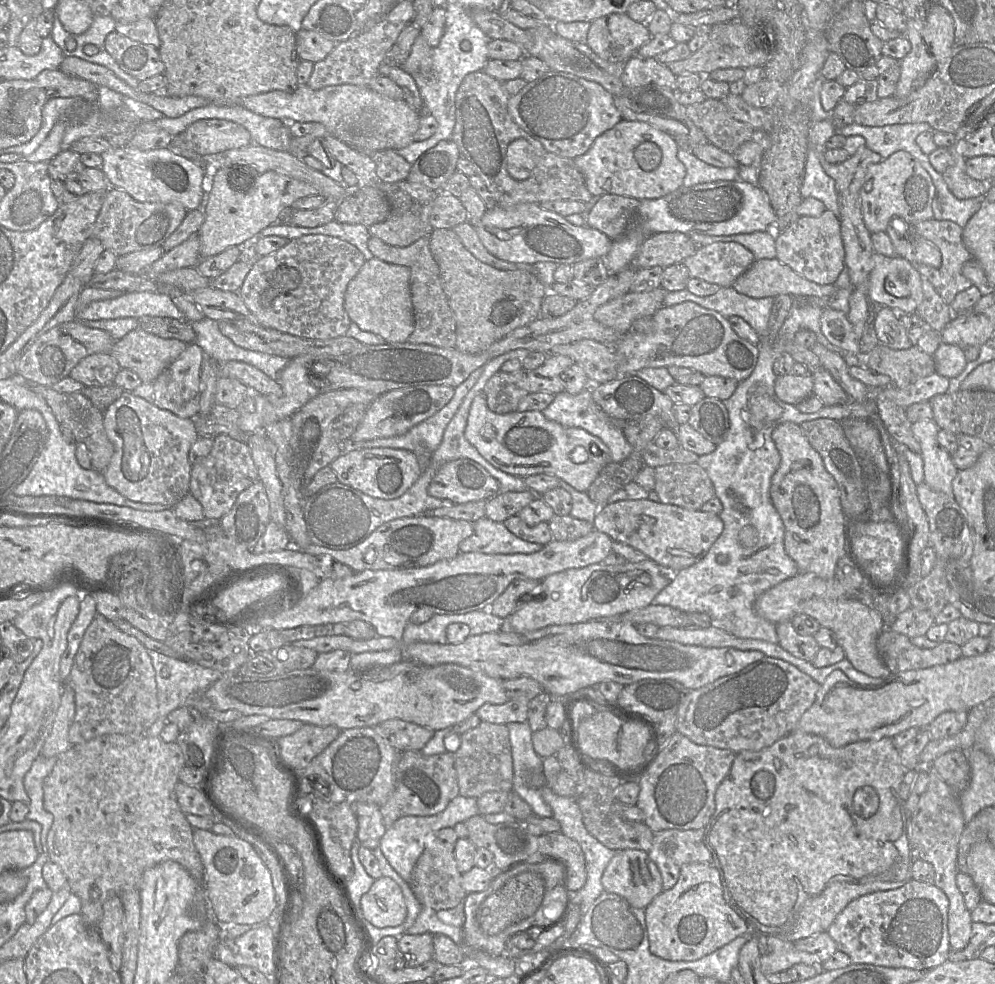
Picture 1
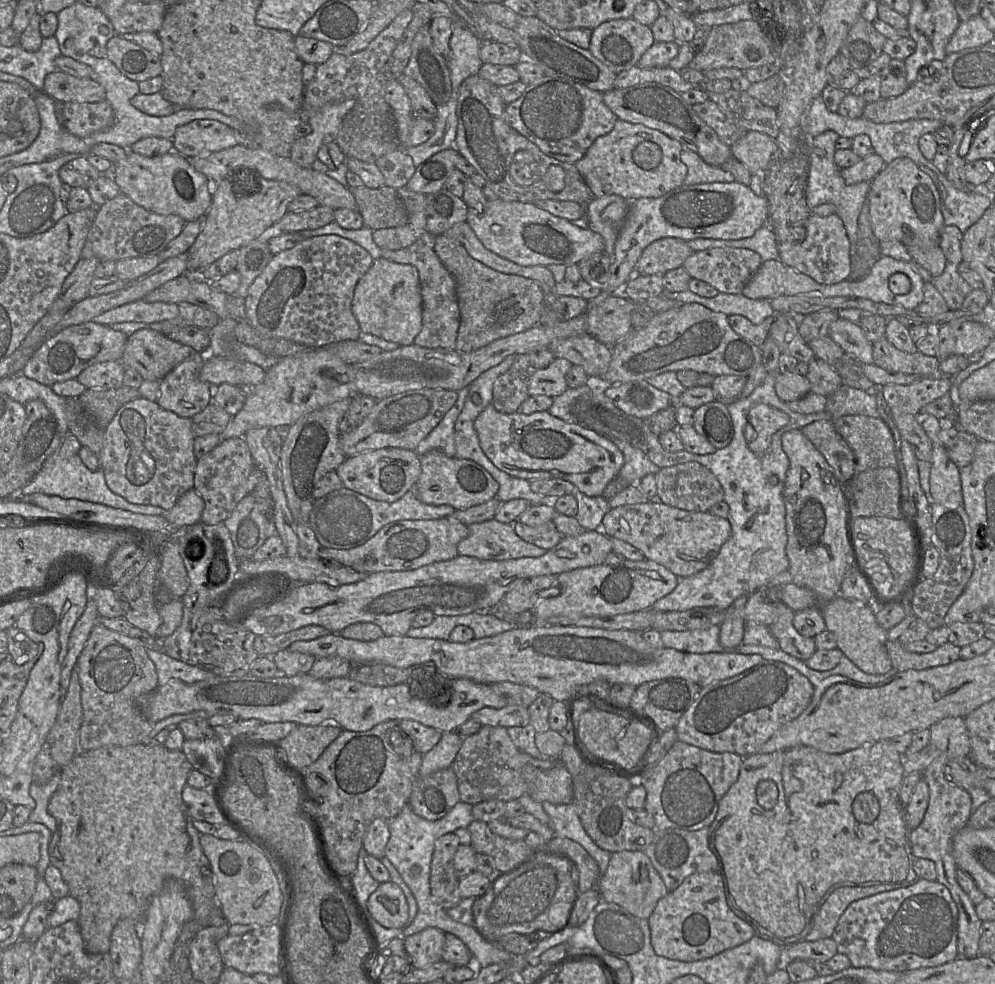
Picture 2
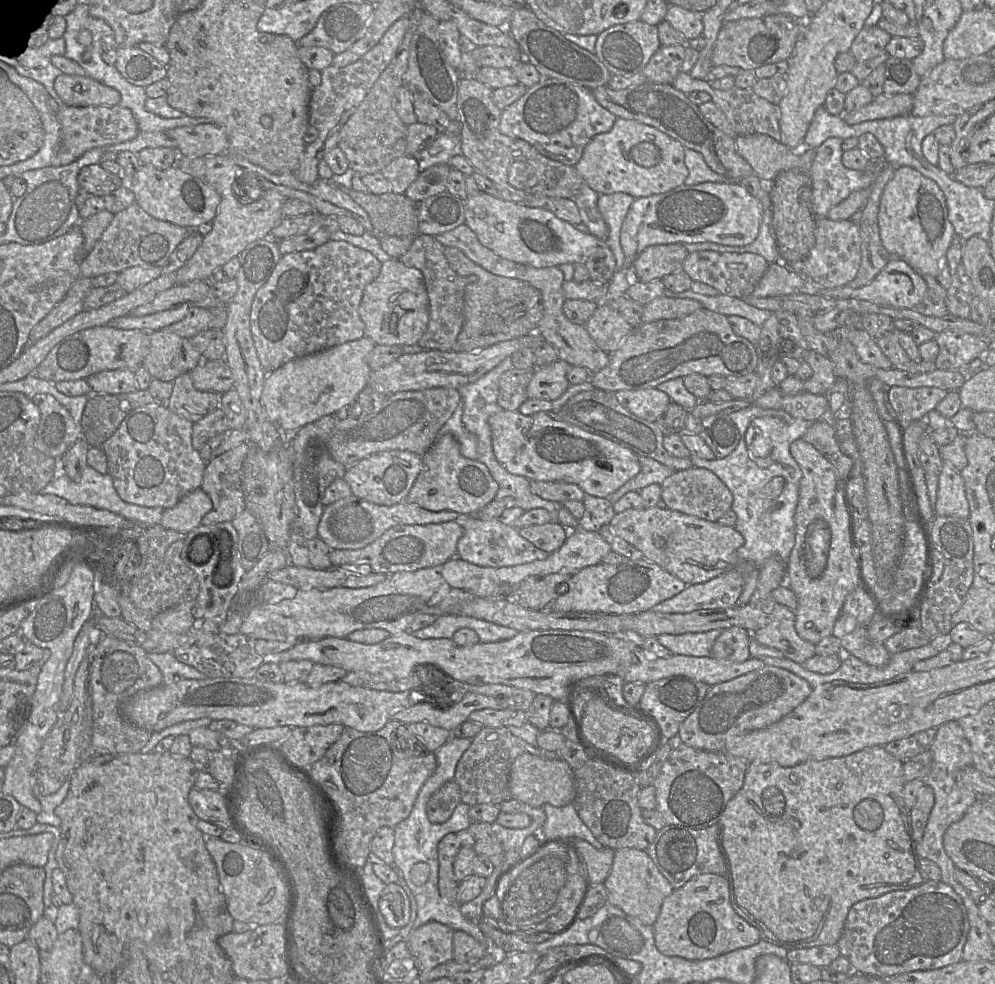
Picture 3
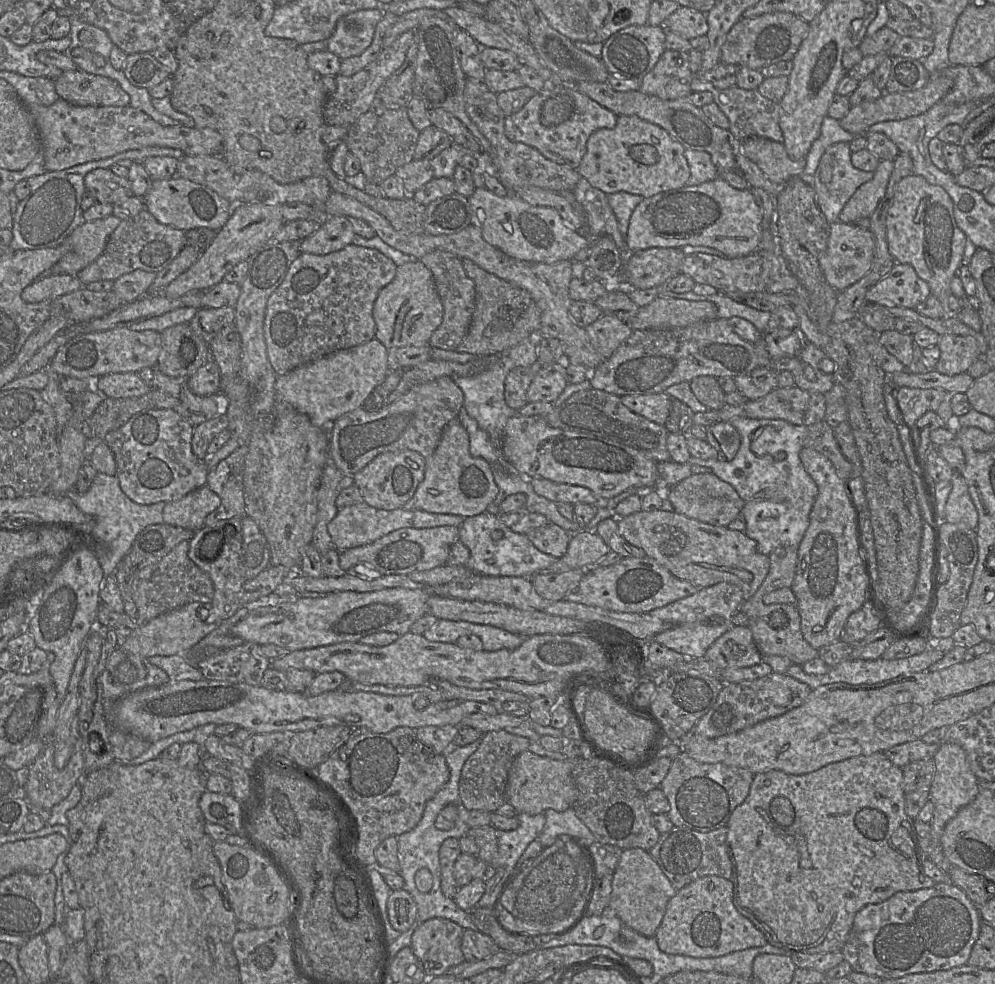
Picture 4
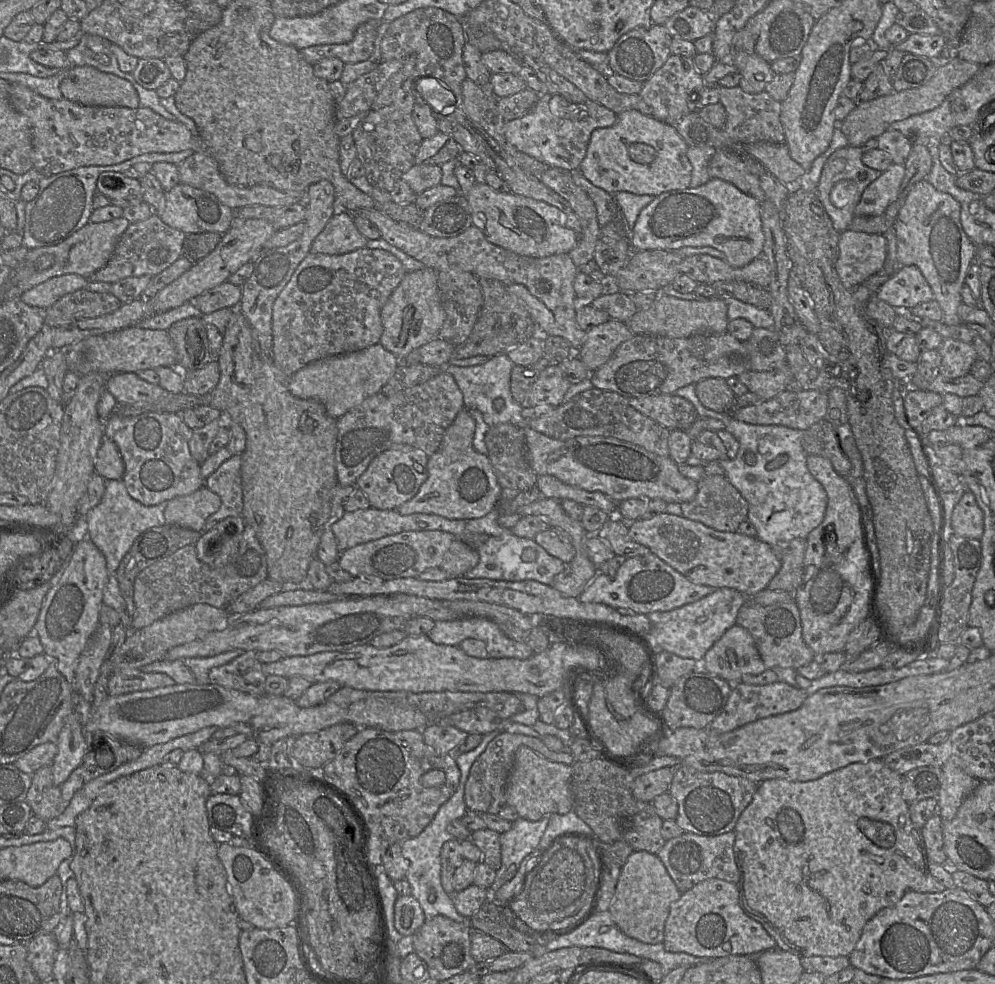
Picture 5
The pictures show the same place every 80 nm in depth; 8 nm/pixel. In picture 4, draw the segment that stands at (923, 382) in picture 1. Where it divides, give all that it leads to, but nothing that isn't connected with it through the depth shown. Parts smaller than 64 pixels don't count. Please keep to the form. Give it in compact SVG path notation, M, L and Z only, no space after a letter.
M898 388L896 399L904 423L911 428L926 412L936 412L946 394L946 391L935 388Z

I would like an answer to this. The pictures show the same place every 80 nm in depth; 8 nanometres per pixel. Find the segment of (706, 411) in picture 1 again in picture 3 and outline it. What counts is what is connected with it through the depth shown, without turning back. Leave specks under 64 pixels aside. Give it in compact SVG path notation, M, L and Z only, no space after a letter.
M719 412L701 420L703 431L711 439L716 458L730 455L738 446L740 433L729 414Z

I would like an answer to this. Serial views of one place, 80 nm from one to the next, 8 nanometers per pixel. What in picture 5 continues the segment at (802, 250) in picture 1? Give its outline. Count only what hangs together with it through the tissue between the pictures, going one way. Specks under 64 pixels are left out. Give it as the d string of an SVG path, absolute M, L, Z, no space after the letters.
M847 229L839 235L838 249L835 269L842 283L854 289L883 268L887 240L883 234Z

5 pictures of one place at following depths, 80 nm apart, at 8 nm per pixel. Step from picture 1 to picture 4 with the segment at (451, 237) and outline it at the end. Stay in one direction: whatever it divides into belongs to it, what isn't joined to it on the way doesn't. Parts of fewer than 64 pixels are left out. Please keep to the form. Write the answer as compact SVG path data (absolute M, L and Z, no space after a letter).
M462 259L462 264L475 283L475 310L457 352L475 356L502 355L521 342L539 336L541 311L525 289L483 270L469 259Z

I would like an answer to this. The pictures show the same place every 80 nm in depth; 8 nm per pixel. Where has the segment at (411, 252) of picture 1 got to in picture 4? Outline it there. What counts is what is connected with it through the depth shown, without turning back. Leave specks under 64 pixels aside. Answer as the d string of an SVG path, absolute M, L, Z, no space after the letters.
M433 251L424 255L420 261L432 272L443 305L442 322L432 333L428 344L432 348L456 351L468 332L475 310L475 283L466 274L462 260L452 253Z

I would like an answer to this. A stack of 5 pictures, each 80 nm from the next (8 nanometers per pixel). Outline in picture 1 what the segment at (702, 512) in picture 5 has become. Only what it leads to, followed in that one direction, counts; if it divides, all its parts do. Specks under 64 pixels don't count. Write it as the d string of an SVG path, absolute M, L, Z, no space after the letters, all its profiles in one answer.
M697 462L669 464L655 468L654 490L660 502L673 504L690 510L699 510L702 505L715 497L715 489L707 471Z

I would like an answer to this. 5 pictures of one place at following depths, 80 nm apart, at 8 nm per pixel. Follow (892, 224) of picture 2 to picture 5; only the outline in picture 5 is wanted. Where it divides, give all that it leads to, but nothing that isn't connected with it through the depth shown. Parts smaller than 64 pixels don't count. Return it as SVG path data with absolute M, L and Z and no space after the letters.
M922 180L911 187L894 223L898 264L914 265L921 271L941 307L940 322L946 325L962 323L958 315L958 307L963 302L961 289L976 250L963 230L960 217L961 205L955 198Z

